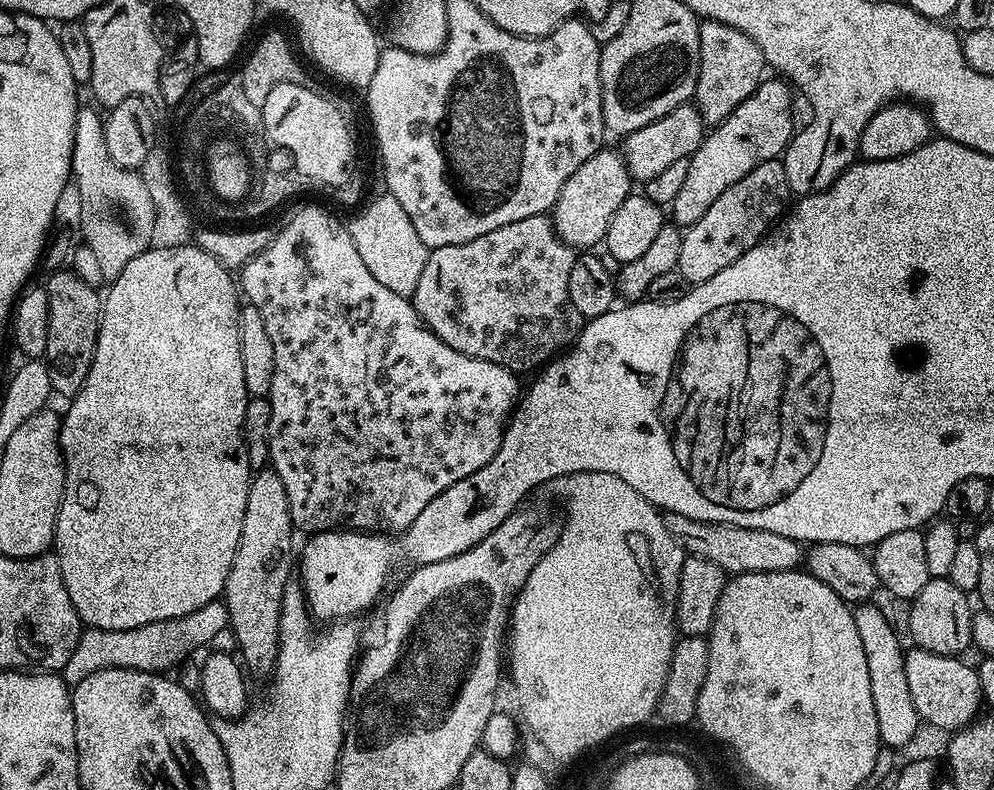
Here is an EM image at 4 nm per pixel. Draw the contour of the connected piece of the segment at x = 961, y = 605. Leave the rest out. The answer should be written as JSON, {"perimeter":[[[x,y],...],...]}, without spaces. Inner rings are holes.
{"perimeter":[[[929,578],[926,586],[907,605],[908,632],[912,635],[912,644],[917,648],[933,652],[935,656],[959,657],[960,652],[972,644],[972,617],[974,608],[968,605],[969,593],[958,590],[954,582],[946,578]]]}

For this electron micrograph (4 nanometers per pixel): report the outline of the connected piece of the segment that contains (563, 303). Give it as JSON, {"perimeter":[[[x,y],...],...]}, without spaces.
{"perimeter":[[[547,215],[522,218],[522,222],[510,222],[510,226],[498,226],[498,230],[490,230],[490,234],[482,234],[470,242],[431,249],[426,266],[422,266],[422,278],[418,278],[418,286],[413,290],[410,299],[412,305],[416,307],[416,312],[423,318],[424,325],[438,338],[442,338],[446,346],[470,358],[494,362],[512,372],[523,374],[527,368],[539,369],[547,365],[557,354],[563,353],[580,335],[580,329],[586,323],[585,317],[580,316],[578,310],[574,310],[574,302],[570,302],[570,266],[574,266],[577,255],[577,249],[570,247],[556,235],[552,221]]]}

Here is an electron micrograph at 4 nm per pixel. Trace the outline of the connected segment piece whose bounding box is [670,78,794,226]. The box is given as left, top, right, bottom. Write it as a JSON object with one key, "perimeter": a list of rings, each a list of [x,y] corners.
{"perimeter":[[[765,79],[734,110],[734,114],[726,117],[721,124],[715,125],[705,135],[704,140],[696,150],[688,157],[690,170],[686,173],[686,179],[682,182],[682,187],[678,190],[678,195],[674,197],[674,202],[670,206],[671,219],[677,225],[687,226],[698,222],[710,206],[714,206],[714,201],[718,199],[718,194],[726,194],[734,182],[746,178],[754,166],[758,166],[767,160],[775,160],[783,153],[788,146],[788,141],[794,135],[792,128],[792,96],[794,92],[783,79]]]}

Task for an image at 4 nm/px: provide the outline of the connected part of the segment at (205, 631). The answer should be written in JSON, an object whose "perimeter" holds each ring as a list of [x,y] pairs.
{"perimeter":[[[218,599],[183,615],[182,618],[152,622],[146,626],[135,627],[134,630],[106,631],[87,627],[81,631],[78,646],[66,666],[60,669],[60,675],[65,684],[74,686],[90,674],[106,668],[136,669],[164,674],[172,667],[179,667],[192,654],[192,650],[210,643],[223,631],[226,632],[229,626],[228,607],[223,599]]]}

